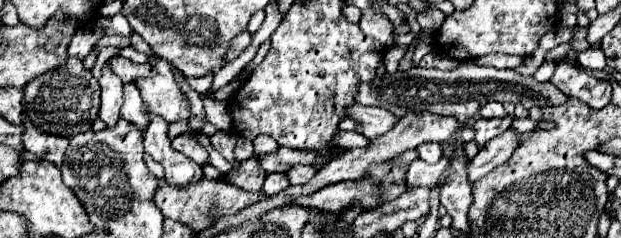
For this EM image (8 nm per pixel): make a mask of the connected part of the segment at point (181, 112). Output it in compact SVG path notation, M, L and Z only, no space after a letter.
M163 59L155 63L157 75L147 79L137 79L135 85L141 91L143 101L147 103L149 111L155 115L161 115L167 123L173 123L177 119L189 119L191 109L185 93L181 91L171 65Z

